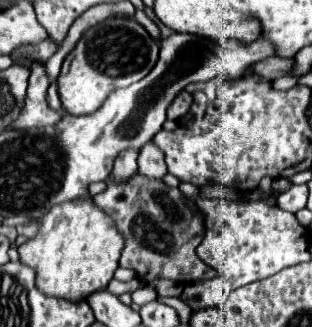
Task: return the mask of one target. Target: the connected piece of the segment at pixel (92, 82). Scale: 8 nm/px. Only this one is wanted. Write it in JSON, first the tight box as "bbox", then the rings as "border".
{"bbox":[56,18,158,114],"border":[[[106,18],[88,28],[74,50],[66,56],[56,80],[62,108],[68,114],[90,114],[112,90],[130,86],[144,78],[158,60],[158,42],[134,18]]]}

